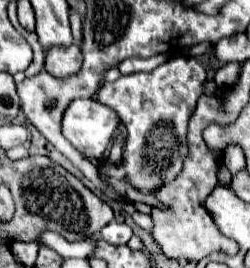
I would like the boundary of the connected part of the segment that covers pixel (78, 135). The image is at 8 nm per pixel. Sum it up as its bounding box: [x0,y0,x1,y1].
[62,99,118,159]

